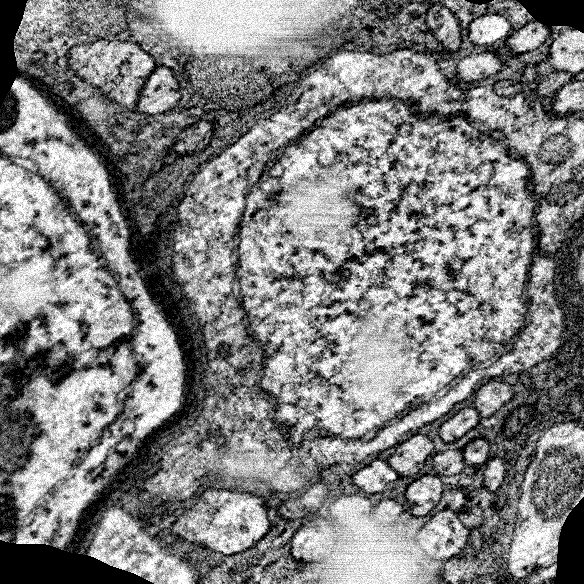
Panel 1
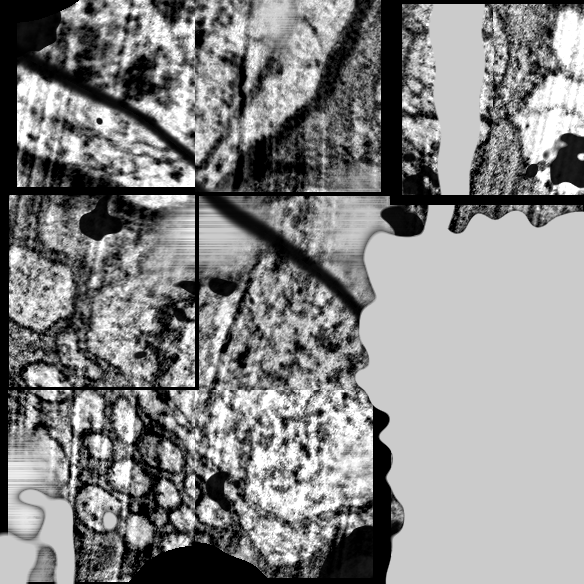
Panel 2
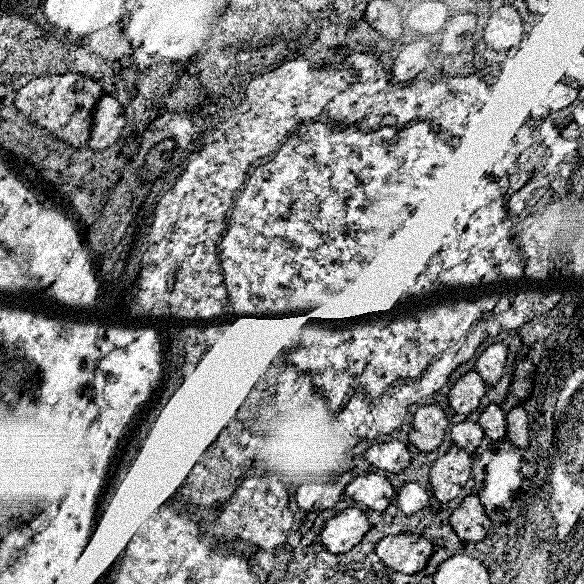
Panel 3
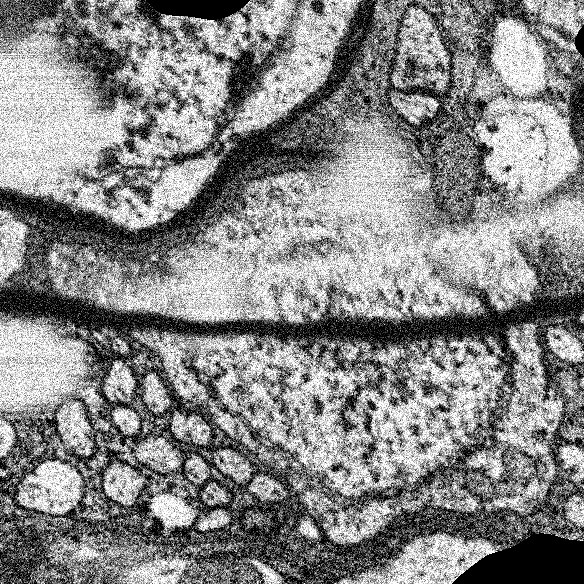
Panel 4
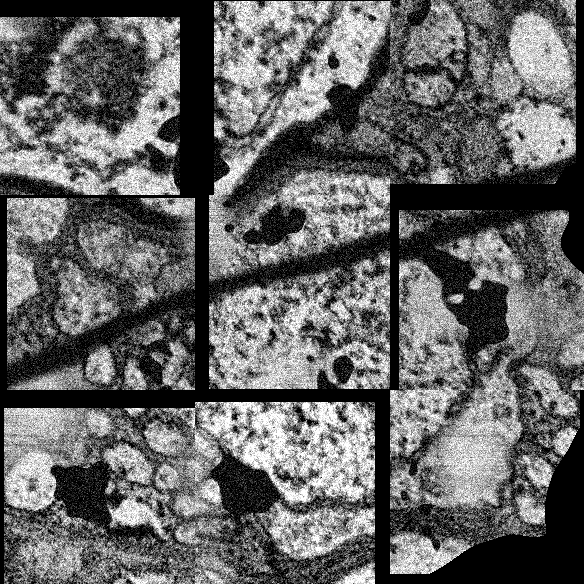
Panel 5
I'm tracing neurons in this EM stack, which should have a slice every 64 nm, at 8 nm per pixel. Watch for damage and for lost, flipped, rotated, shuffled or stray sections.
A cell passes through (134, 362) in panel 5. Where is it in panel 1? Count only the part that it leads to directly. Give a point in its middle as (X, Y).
(379, 477)

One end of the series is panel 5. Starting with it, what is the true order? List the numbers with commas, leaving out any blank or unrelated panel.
5, 3, 4, 2, 1

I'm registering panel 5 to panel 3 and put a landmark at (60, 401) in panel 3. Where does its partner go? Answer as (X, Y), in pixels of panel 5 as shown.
(104, 135)

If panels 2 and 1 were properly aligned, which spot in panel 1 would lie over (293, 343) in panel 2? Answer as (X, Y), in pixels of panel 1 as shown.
(340, 302)

